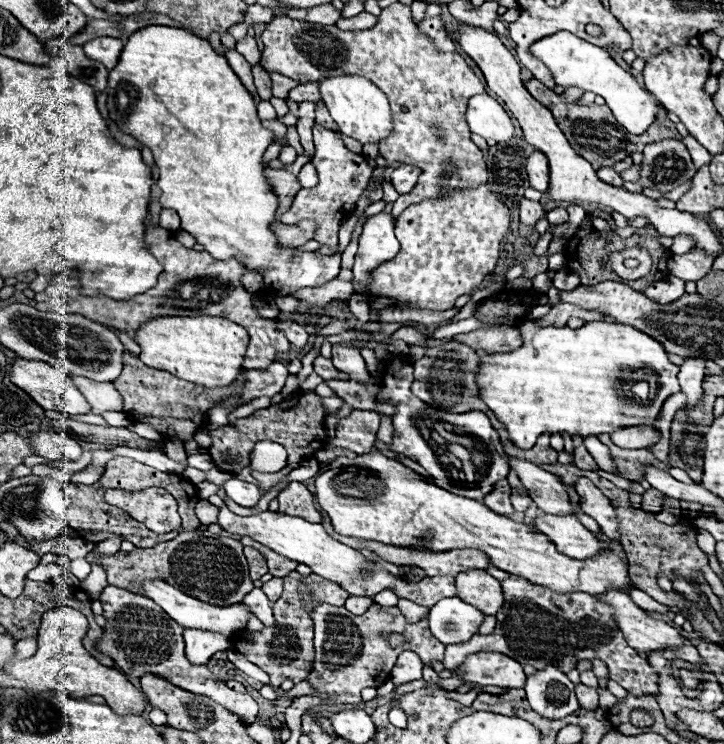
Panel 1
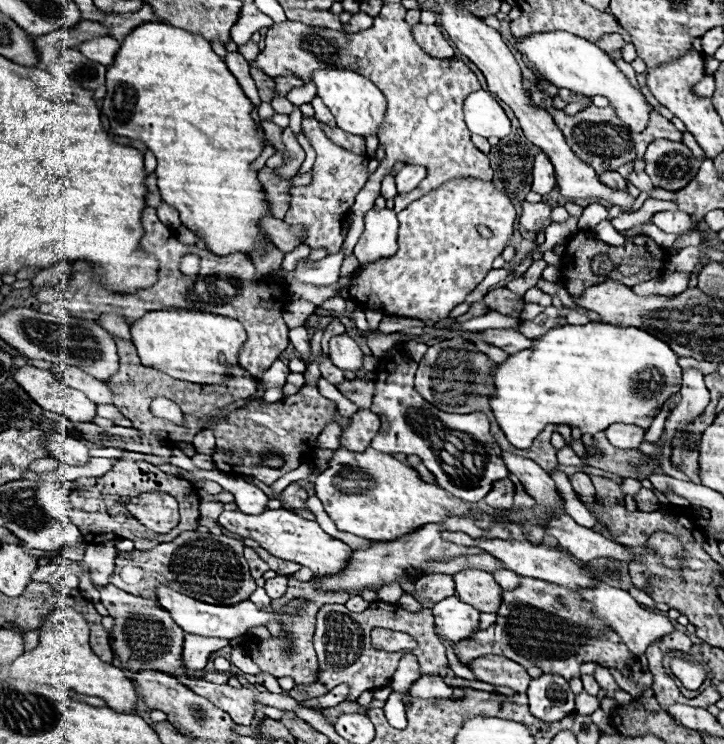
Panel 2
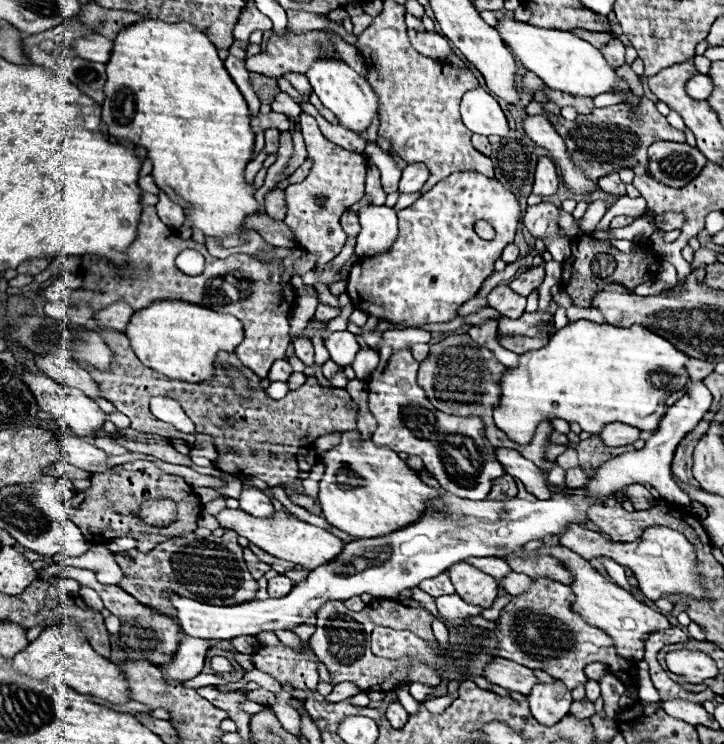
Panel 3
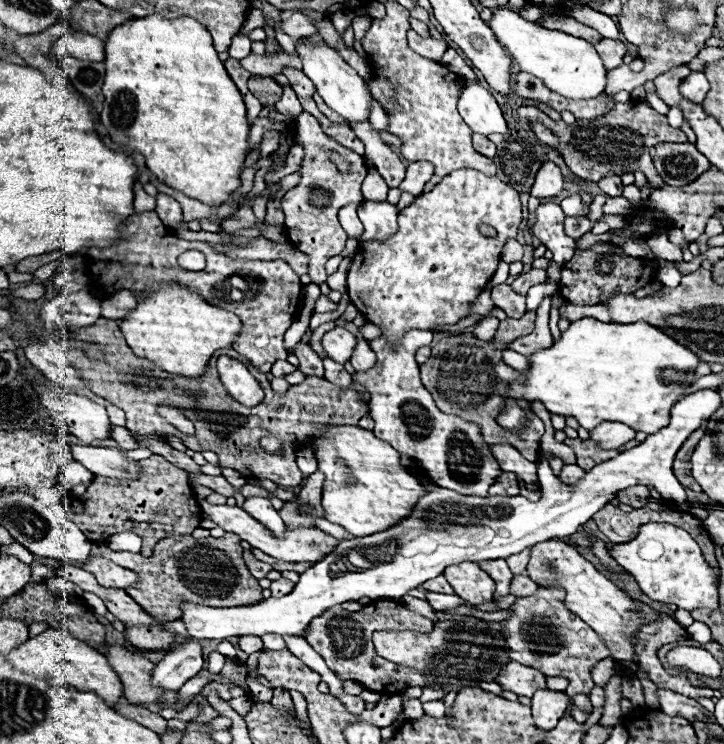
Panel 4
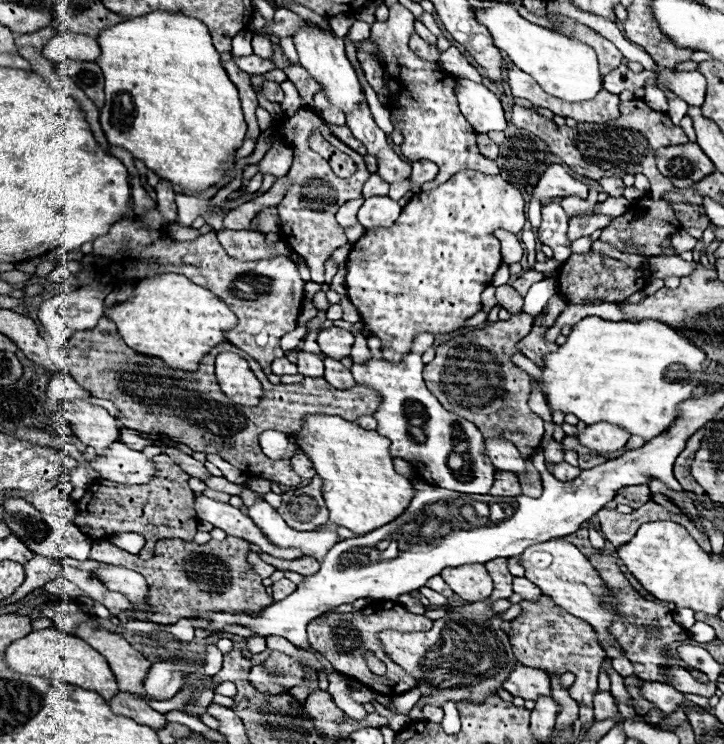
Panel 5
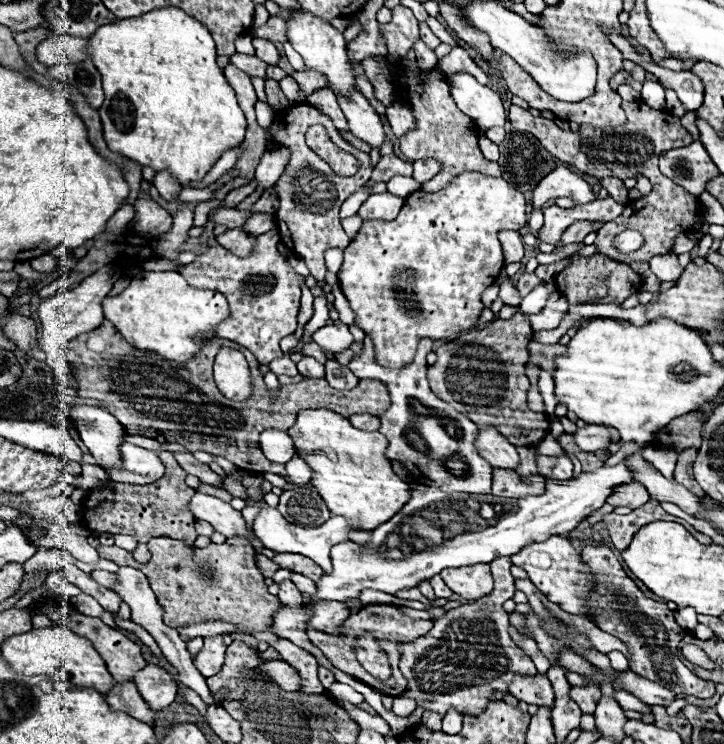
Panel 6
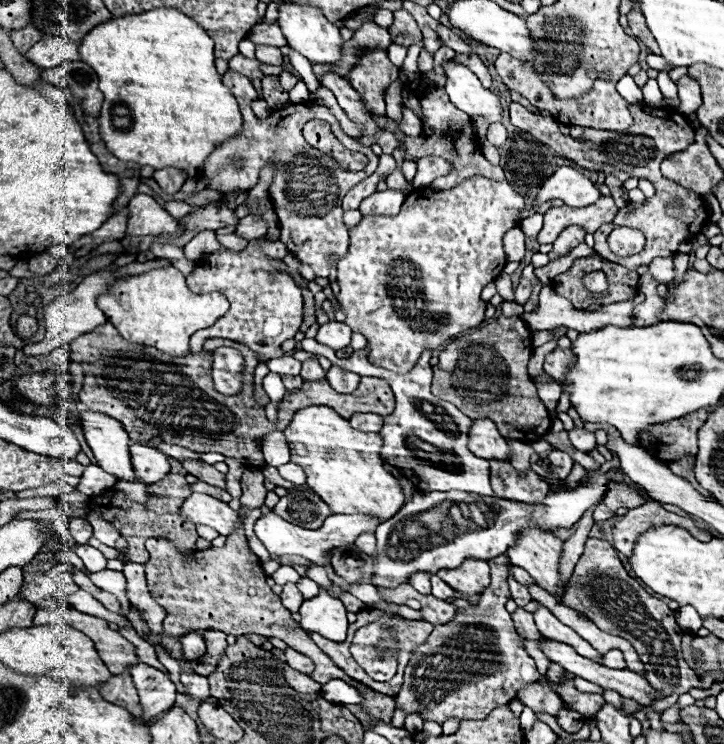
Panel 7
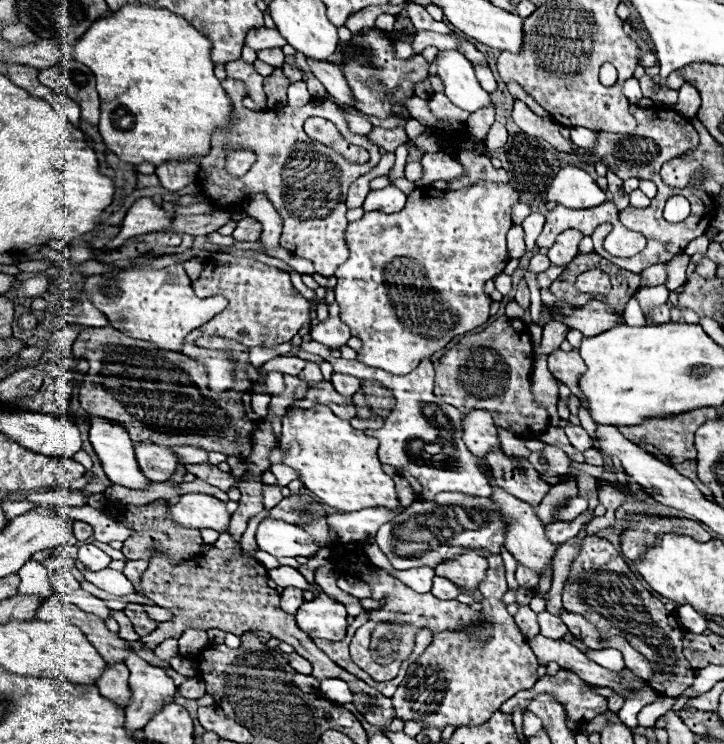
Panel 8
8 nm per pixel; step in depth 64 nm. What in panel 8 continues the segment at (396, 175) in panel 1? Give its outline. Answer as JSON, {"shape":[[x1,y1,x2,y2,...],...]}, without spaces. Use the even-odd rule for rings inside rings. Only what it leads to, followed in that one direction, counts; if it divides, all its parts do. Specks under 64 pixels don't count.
{"shape":[[426,152,422,156,424,178,416,182,416,186,428,186,434,180,454,180,464,176,464,166,454,158,446,156,444,152]]}

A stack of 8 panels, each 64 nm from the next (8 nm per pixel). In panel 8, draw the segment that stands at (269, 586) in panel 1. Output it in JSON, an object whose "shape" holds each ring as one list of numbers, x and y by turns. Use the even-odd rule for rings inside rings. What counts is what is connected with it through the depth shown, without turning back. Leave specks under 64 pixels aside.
{"shape":[[288,586,284,588,282,592,282,602,280,602,280,608,288,614,296,614,296,610,300,608,300,604,304,604,304,598,302,598,302,590,300,588,294,588,294,586]]}

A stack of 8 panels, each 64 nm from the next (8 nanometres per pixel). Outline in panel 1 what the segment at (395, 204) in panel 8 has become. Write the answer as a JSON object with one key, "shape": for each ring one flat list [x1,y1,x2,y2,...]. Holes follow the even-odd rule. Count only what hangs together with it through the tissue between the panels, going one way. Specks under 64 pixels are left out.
{"shape":[[380,212,374,214,366,220,360,242,358,242,358,252,356,252,356,262,354,262,354,290,360,292,362,284,370,278,370,272,386,262,392,260,400,250,400,244,394,236,394,218,392,214]]}

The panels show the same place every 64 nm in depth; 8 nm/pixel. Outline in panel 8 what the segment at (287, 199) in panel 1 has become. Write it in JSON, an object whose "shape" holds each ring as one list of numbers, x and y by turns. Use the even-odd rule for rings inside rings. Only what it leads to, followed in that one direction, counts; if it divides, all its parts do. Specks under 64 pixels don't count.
{"shape":[[250,216,242,218,232,234,232,238,236,242,258,242,260,240,260,234,262,234,262,224]]}

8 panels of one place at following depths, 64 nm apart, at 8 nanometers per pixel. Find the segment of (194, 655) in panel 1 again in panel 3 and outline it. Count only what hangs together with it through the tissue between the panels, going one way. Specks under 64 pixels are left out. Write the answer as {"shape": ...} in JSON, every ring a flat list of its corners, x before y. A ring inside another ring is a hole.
{"shape":[[190,636,184,638,178,644,176,656,168,664,162,664,160,672,164,672,164,676,176,680,178,684,198,676,204,666,206,650,210,646,214,646,214,640,200,640,200,638,190,638]]}

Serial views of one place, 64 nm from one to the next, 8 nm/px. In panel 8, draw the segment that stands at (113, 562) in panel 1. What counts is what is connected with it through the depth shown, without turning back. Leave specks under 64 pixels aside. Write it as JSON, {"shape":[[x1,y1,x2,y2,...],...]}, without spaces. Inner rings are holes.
{"shape":[[260,476,244,480,244,484,240,484,240,492,242,492,242,498,238,502,238,510,230,518,230,534,236,542,240,542,240,536,244,534,246,522,264,510,262,508,262,480,260,480],[210,550,202,556,198,554,180,564,174,564,172,560,164,556,154,556,150,558,150,566,140,578,140,588,142,588,142,594,154,600,158,606,172,610,174,618,166,624,160,624,152,634,144,636,140,642,144,642,150,650,154,650,160,642,164,642,170,636,178,638,186,628,202,628,202,630,218,628,224,632,232,632,236,636,242,636,244,632,250,632,250,630,268,632,274,638,280,638,282,642,292,644,302,658,310,660,314,666,312,670,314,678,346,680,354,694,356,710,372,726,386,728,394,720,392,700,386,698,382,692,378,692,374,686,368,686,366,682,358,680,350,672,344,672,344,668,340,668,328,656,324,656,324,652,320,652,320,648,316,648,316,644,304,632,300,632,300,628,296,626,296,618,288,616,280,608,280,594,268,588,266,582,268,582,266,568,258,560,246,554]]}

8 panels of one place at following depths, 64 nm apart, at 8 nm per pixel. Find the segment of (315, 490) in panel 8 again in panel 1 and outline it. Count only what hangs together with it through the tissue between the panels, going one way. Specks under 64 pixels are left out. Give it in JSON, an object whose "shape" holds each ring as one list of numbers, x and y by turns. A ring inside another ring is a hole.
{"shape":[[374,448,356,458,338,456,332,460,330,470,316,476,316,500,332,518,334,530,344,536,378,540,392,546,412,546,426,532,432,532,434,540,430,548,436,552,476,548,486,552,496,568,556,592,604,594,608,588,634,588,626,558,614,552,602,552,586,560,568,558,544,534,534,534,522,522,494,514,476,500,456,496,428,482,424,476]]}

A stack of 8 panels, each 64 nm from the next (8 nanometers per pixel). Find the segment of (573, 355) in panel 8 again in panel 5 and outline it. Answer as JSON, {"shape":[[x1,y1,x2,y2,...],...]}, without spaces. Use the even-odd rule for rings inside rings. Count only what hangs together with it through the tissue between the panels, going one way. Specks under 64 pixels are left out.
{"shape":[[536,324,536,326,532,328,530,336,524,338,524,340,520,340,520,346,518,346,518,350,520,350,524,356,528,356,532,362,536,362,538,366,544,366,544,354,554,352,556,348,560,348,556,342,546,342,546,340,544,340,544,332,546,332,546,328]]}

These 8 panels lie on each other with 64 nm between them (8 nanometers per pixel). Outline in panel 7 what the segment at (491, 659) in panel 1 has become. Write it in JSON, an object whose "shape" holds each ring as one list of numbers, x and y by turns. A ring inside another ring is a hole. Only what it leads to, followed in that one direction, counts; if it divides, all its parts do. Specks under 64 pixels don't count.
{"shape":[[534,682,528,688,518,690,518,698,522,700,524,706,532,708,534,712,550,714,553,717,556,717,563,708,562,698,558,694,554,694,548,686,542,686,540,682]]}

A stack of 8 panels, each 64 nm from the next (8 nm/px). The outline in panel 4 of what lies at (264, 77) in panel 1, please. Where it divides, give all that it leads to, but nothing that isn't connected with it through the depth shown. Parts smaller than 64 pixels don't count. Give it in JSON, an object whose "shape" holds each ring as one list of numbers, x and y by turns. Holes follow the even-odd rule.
{"shape":[[252,76,248,82,252,94,262,102,262,104,276,104,282,96,282,86,274,82,272,78,264,76]]}

